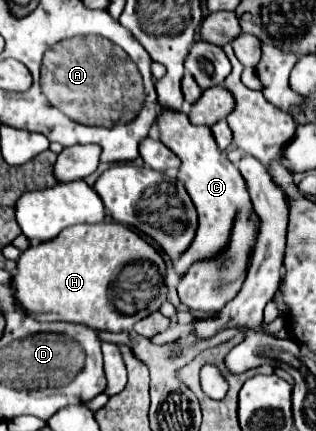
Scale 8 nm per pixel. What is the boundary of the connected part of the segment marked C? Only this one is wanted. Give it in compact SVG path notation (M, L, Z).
M159 109L157 125L159 125L161 143L165 143L181 159L181 169L177 179L185 185L199 215L199 227L193 243L175 261L175 269L181 275L185 275L191 263L199 259L211 259L215 253L225 249L225 243L229 241L229 227L233 223L233 215L237 215L241 207L249 207L251 201L249 201L245 179L239 175L239 169L219 151L211 127L191 125L187 113L173 111L173 109Z

